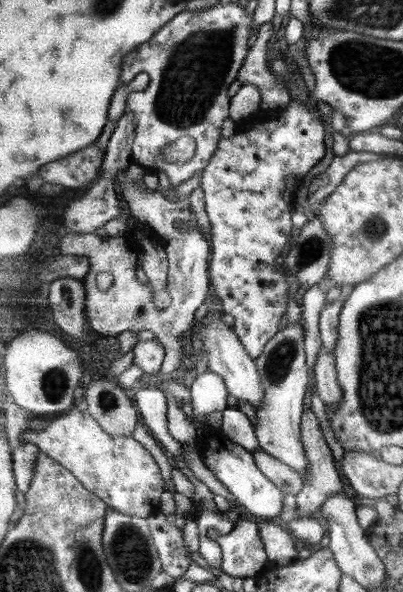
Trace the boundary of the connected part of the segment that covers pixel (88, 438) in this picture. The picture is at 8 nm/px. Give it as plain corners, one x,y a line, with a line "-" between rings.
76,405
58,419
50,421
50,425
40,432
28,427
22,433
22,440
36,444
39,451
72,472
108,508
127,516
143,518
159,510
160,495
166,489
158,464
150,452
132,436
108,434
87,411
80,411

